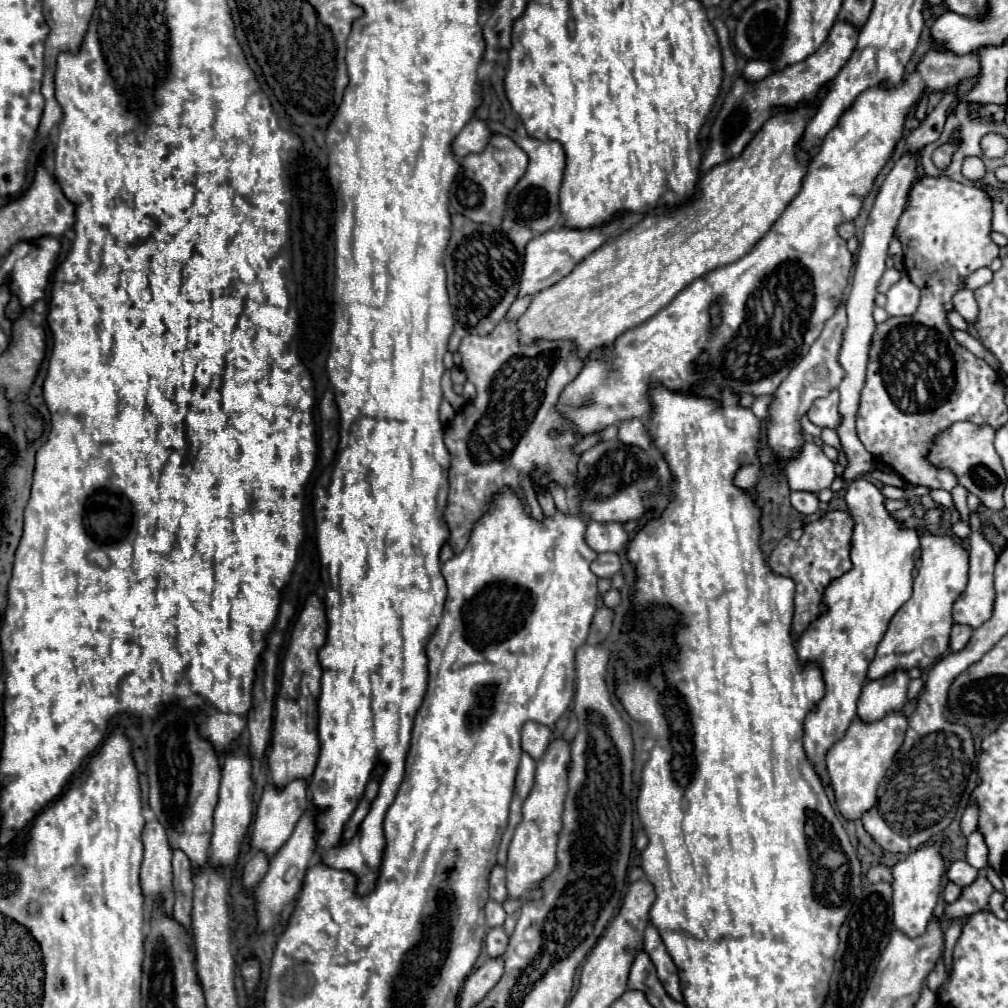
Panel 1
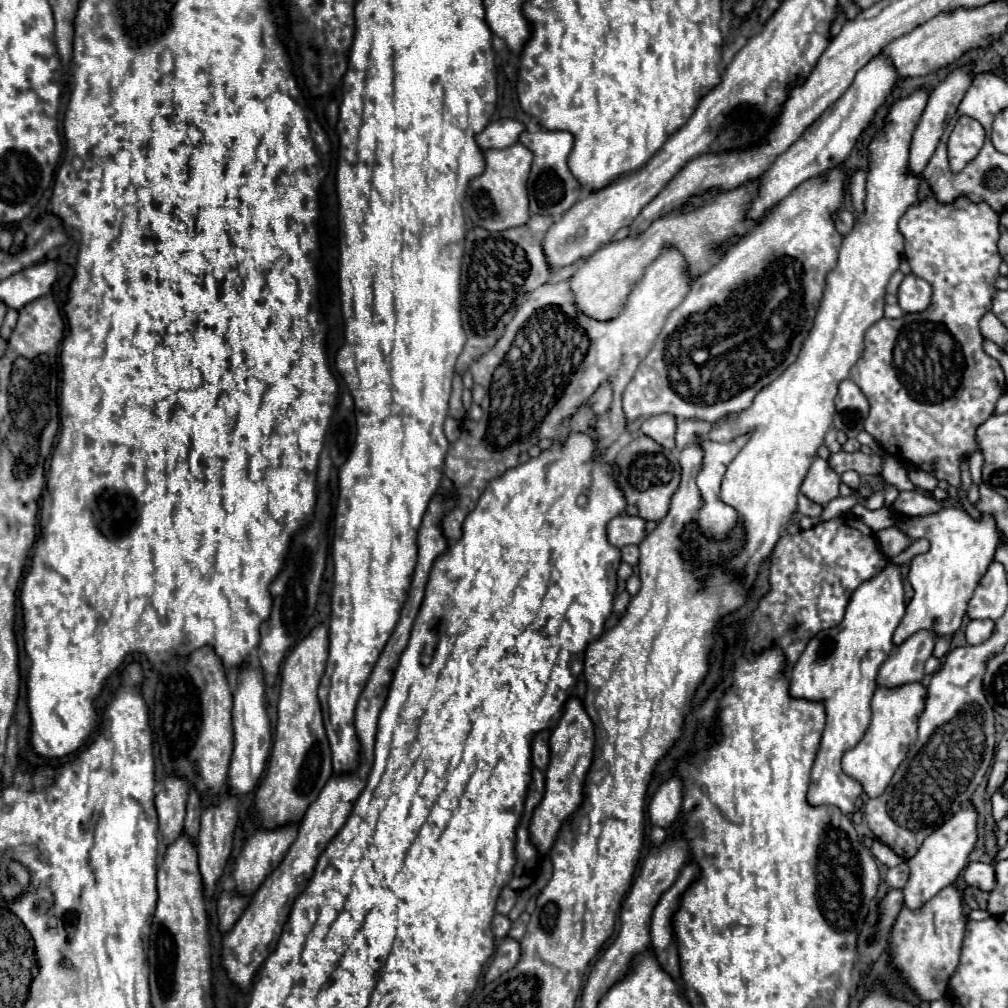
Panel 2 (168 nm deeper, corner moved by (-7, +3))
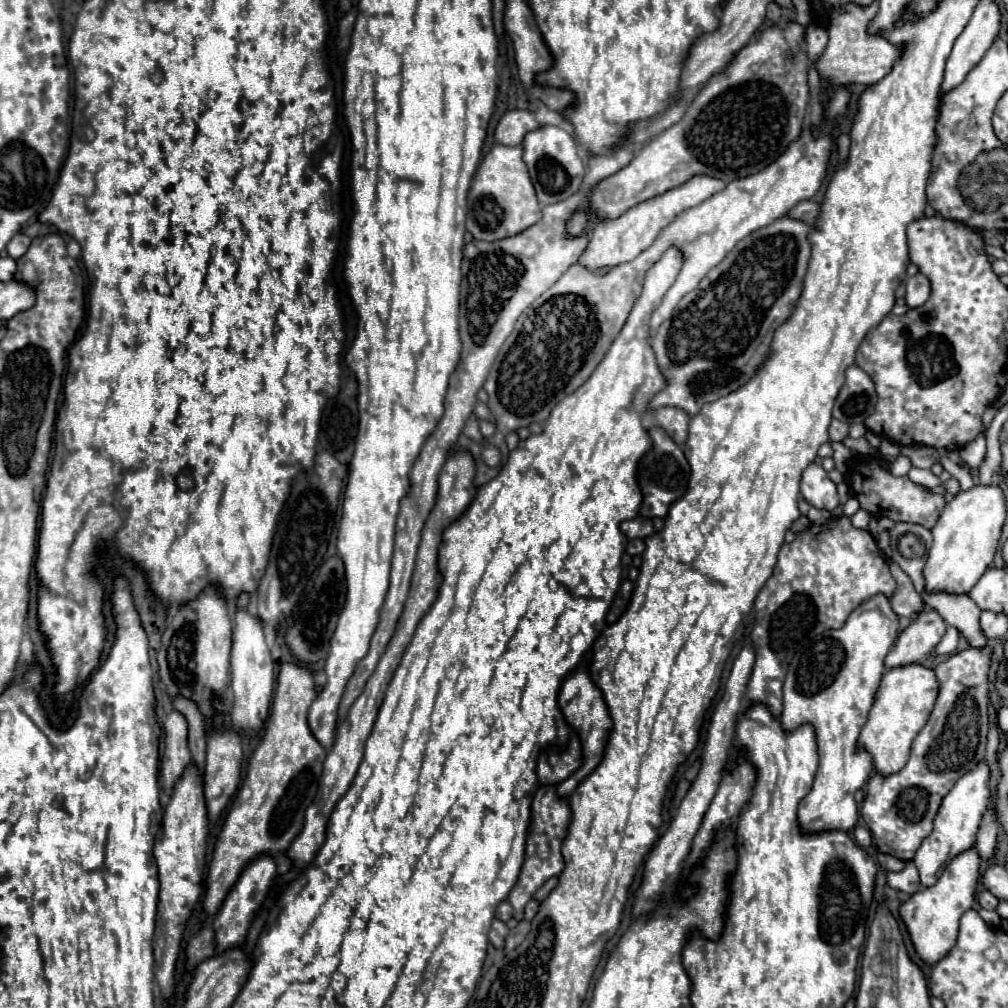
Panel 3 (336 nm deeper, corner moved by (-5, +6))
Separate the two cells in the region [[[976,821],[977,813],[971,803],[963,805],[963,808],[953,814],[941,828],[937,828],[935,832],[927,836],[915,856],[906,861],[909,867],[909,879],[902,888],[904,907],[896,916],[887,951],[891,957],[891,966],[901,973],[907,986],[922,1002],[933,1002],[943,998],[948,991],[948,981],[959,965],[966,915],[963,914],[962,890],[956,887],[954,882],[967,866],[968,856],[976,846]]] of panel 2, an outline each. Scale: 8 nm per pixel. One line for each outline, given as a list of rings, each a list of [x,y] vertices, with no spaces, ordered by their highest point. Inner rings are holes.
[[[971,803],[963,805],[941,828],[927,836],[919,850],[906,861],[909,867],[909,879],[902,888],[904,908],[919,910],[927,901],[935,898],[946,886],[954,885],[957,877],[968,864],[968,856],[974,850],[977,841],[977,813]]]
[[[951,885],[943,888],[942,892],[927,901],[927,904],[924,904],[921,909],[914,911],[903,907],[896,916],[890,936],[890,945],[887,949],[891,957],[890,964],[901,973],[907,986],[915,992],[917,998],[922,1002],[933,1002],[943,998],[948,991],[948,981],[959,965],[960,950],[966,928],[966,915],[963,914],[962,905],[962,890]]]

